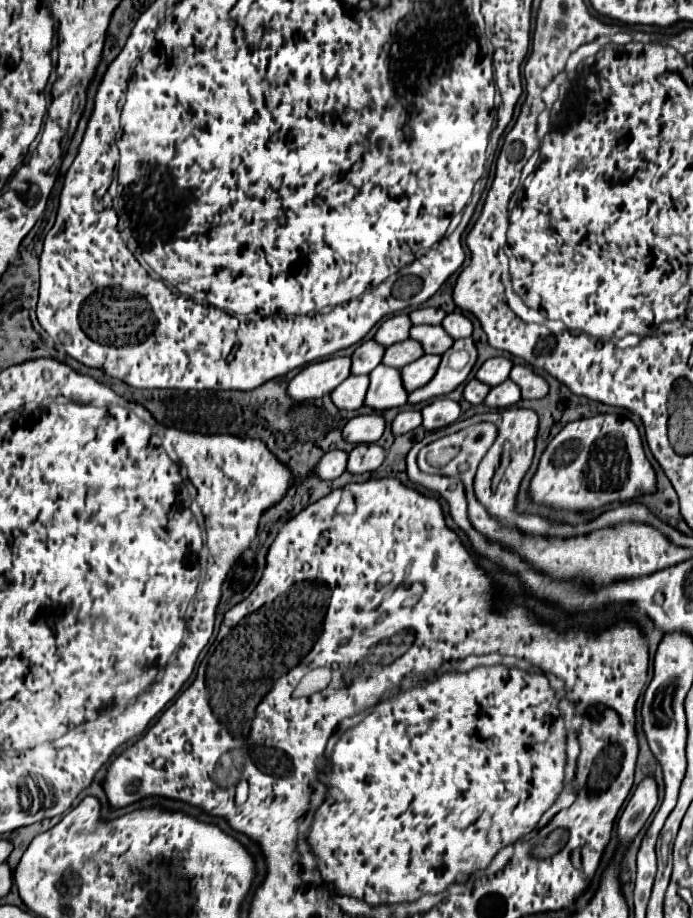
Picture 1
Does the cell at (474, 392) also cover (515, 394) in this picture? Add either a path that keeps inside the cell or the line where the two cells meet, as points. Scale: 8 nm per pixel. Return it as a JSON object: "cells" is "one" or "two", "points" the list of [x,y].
{"cells":"two","points":[[483,404],[483,401],[486,399],[486,396],[488,396],[490,390],[493,387]]}

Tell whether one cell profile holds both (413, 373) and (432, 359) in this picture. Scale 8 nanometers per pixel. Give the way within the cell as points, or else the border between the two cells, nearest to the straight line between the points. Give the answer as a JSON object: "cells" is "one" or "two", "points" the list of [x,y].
{"cells":"one","points":[[423,366]]}

